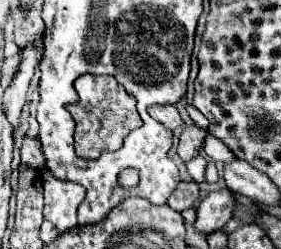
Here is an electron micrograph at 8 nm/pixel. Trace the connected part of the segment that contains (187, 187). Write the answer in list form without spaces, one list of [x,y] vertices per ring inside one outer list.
[[[180,182],[172,196],[168,198],[168,206],[182,212],[184,208],[190,208],[192,202],[198,198],[198,184],[196,182]]]

